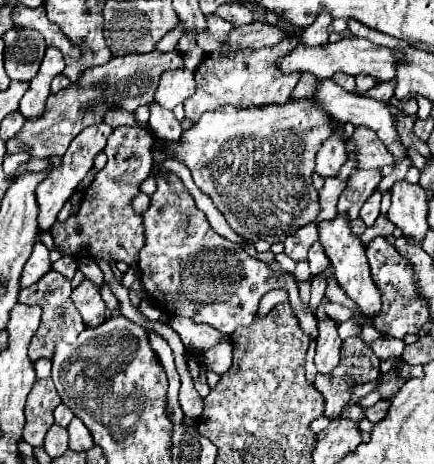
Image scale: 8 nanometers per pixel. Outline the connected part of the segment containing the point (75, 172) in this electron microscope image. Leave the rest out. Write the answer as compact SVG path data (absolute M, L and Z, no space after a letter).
M99 124L97 128L89 126L89 128L81 130L81 132L77 134L77 138L73 138L69 150L65 152L61 166L59 166L59 168L53 168L53 170L47 174L47 178L37 186L35 198L37 198L37 202L39 202L39 230L41 230L41 232L47 232L47 230L53 226L53 222L57 220L57 214L59 214L59 210L63 208L63 204L71 198L73 190L79 186L79 182L85 178L85 174L93 168L93 160L95 160L95 156L105 148L107 136L109 136L111 132L113 132L111 126L107 126L107 124Z

